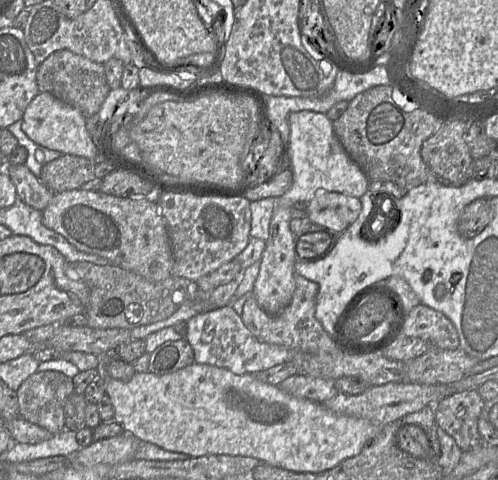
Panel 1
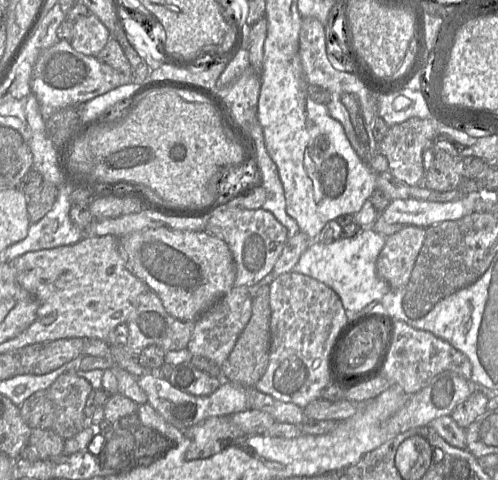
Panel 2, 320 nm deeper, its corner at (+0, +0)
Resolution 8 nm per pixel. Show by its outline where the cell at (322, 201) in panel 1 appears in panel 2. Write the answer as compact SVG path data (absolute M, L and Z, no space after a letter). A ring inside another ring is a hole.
M469 193L452 202L428 202L414 198L391 200L379 216L388 224L427 228L473 213L475 203L481 195L482 193Z

